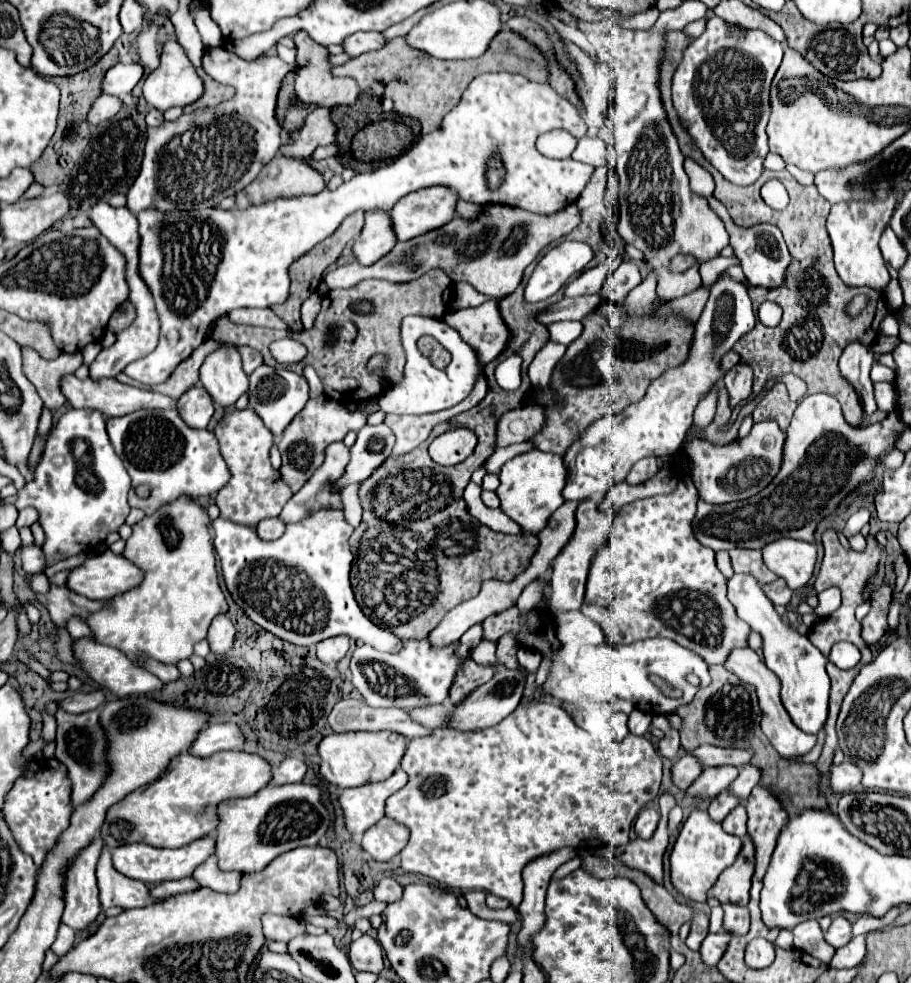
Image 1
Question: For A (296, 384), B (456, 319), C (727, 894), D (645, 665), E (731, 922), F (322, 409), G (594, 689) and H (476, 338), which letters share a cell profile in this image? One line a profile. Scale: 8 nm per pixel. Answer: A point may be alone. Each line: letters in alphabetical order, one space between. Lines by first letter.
A
B H
C
D G
E
F

